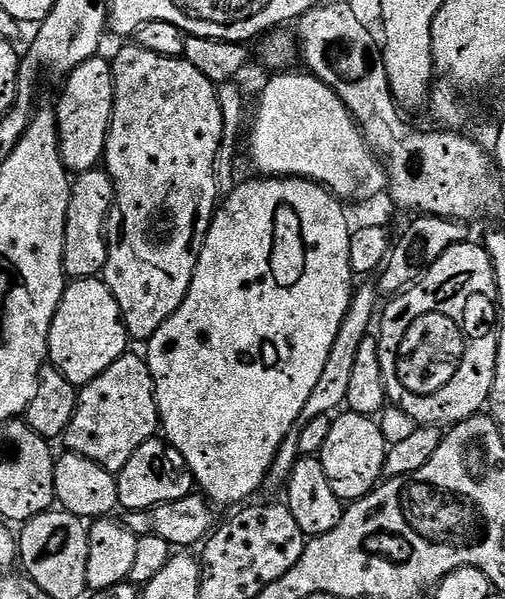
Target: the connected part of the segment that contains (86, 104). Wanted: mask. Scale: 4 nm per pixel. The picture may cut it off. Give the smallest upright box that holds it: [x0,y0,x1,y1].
[56,57,114,173]

